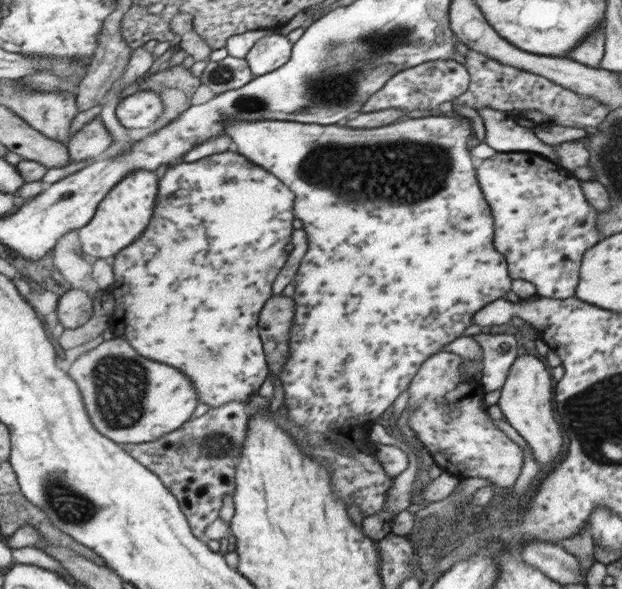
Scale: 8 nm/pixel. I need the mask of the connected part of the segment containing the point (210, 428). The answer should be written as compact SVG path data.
M229 401L220 407L210 408L198 419L190 419L172 433L159 438L157 441L142 443L142 445L122 445L122 449L128 449L138 462L155 473L162 483L172 492L179 501L180 509L186 516L192 533L199 539L205 539L204 531L213 521L218 519L223 501L226 496L233 495L235 490L235 471L240 457L244 439L247 435L249 414L244 404L238 401Z

